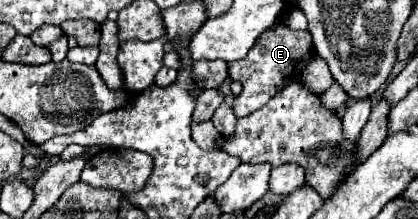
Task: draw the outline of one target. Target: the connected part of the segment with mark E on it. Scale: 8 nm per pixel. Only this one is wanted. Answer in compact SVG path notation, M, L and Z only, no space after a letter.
M276 25L268 31L264 31L260 35L260 39L256 41L256 45L250 49L248 57L244 57L242 61L232 61L228 63L228 73L234 81L242 83L242 93L234 99L232 107L236 117L244 117L254 113L256 109L260 109L262 105L268 103L268 99L272 99L278 89L294 83L298 79L298 75L302 73L304 65L312 59L312 39L308 31L292 31L284 25Z

